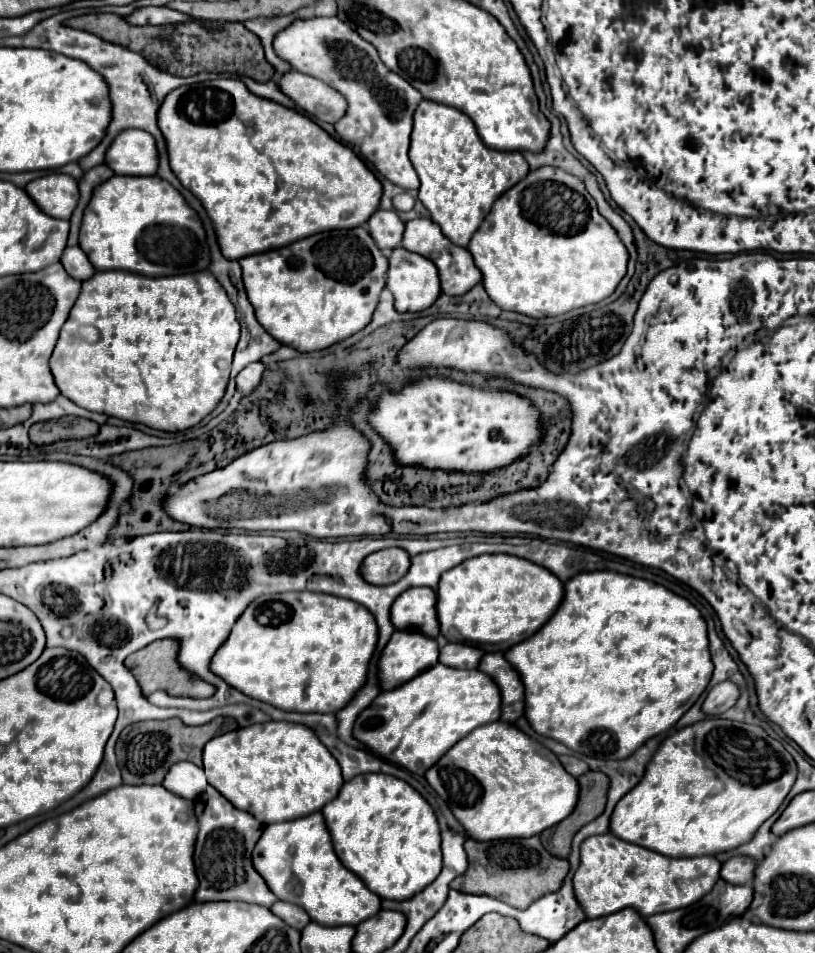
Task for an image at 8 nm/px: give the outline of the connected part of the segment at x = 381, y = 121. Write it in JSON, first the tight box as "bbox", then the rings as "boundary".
{"bbox":[274,18,422,190],"boundary":[[[306,18],[294,20],[288,28],[274,36],[274,52],[294,70],[320,78],[348,100],[348,112],[334,126],[338,137],[348,144],[358,144],[360,154],[392,184],[404,190],[420,186],[416,170],[408,158],[412,114],[422,100],[422,94],[404,78],[388,70],[374,46],[358,38],[338,18]]]}

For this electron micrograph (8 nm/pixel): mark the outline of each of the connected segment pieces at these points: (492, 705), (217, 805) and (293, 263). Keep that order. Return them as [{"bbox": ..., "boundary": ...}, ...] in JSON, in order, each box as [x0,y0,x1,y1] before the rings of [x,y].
[{"bbox":[352,664,500,776],"boundary":[[[436,664],[404,686],[380,692],[372,704],[358,714],[352,736],[386,762],[400,764],[412,774],[424,776],[460,738],[482,724],[496,722],[500,718],[498,710],[498,686],[494,686],[494,680],[486,678],[486,674]]]},{"bbox":[194,786,278,906],"boundary":[[[212,786],[194,802],[194,814],[198,818],[198,838],[194,844],[194,864],[200,886],[194,894],[196,902],[212,900],[242,900],[260,906],[272,906],[278,900],[262,876],[252,866],[252,850],[262,836],[264,826],[248,812],[234,808],[218,790]]]},{"bbox":[240,226,388,352],"boundary":[[[356,226],[350,230],[320,232],[320,234],[314,234],[312,238],[298,240],[278,250],[246,256],[240,260],[240,266],[242,266],[242,280],[244,280],[250,304],[256,310],[258,322],[280,344],[292,346],[300,352],[312,352],[312,350],[324,350],[356,334],[370,322],[372,312],[378,306],[378,294],[386,286],[388,258],[374,244],[366,226]]]}]

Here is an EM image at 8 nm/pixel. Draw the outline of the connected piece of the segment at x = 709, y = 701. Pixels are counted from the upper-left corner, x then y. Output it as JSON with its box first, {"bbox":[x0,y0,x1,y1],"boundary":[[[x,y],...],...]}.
{"bbox":[702,682,740,716],"boundary":[[[722,682],[722,684],[714,686],[708,692],[708,696],[706,696],[704,704],[702,704],[702,712],[708,714],[708,716],[718,716],[718,714],[726,712],[728,708],[732,708],[736,704],[738,696],[740,696],[740,690],[738,690],[736,684]]]}

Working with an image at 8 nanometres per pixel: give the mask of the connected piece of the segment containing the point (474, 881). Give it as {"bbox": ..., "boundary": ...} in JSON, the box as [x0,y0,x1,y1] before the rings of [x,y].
{"bbox":[450,836,568,908],"boundary":[[[538,836],[526,840],[496,840],[496,842],[476,842],[468,838],[464,848],[470,866],[464,876],[458,876],[450,884],[450,888],[464,890],[470,894],[488,894],[516,908],[526,908],[544,894],[560,890],[562,880],[568,874],[568,860],[550,856],[544,850]]]}

